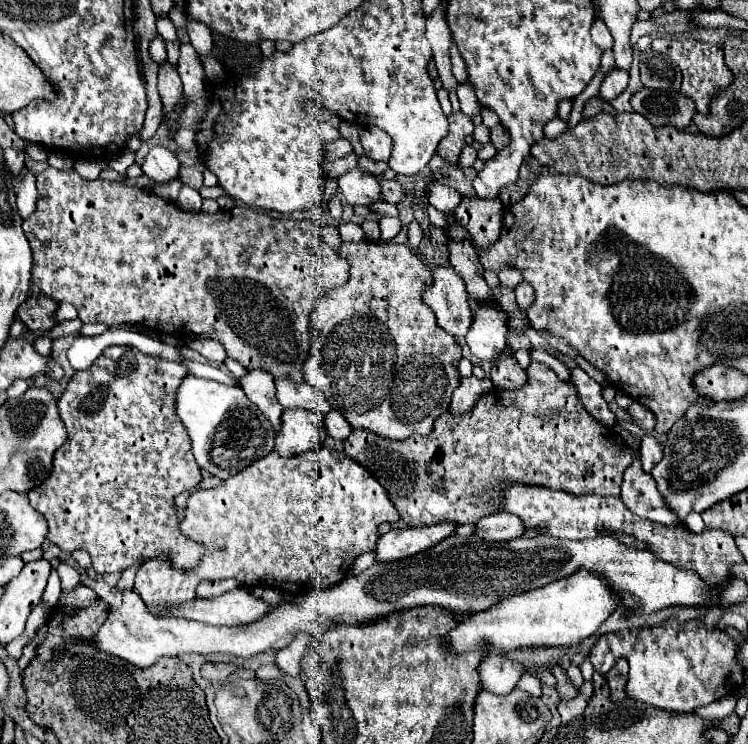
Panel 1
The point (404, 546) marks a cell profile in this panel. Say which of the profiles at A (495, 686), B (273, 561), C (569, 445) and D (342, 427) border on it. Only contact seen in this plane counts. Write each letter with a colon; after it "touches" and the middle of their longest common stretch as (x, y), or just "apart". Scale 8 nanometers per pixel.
A: apart
B: touches (375, 542)
C: touches (431, 524)
D: apart

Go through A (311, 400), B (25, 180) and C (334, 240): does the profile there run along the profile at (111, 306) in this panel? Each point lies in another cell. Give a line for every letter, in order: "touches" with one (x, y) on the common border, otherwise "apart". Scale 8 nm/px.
A: touches (289, 379)
B: touches (36, 201)
C: touches (326, 241)

